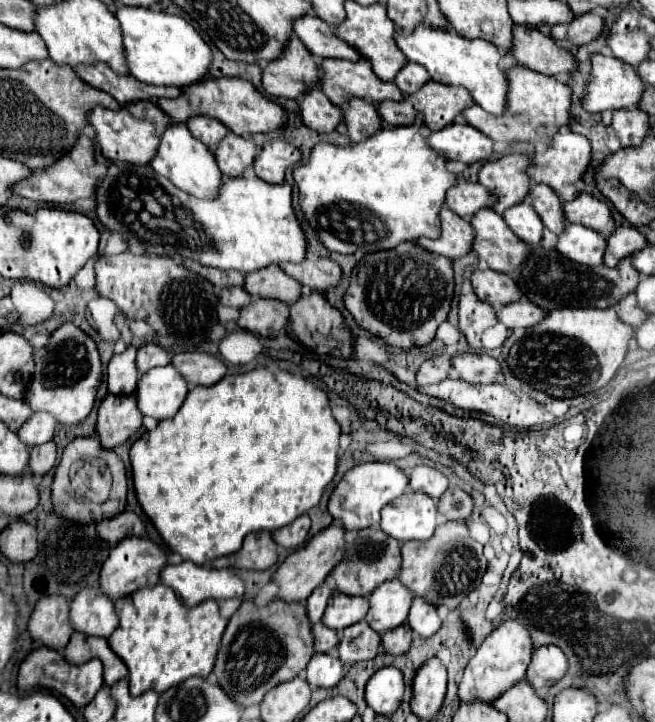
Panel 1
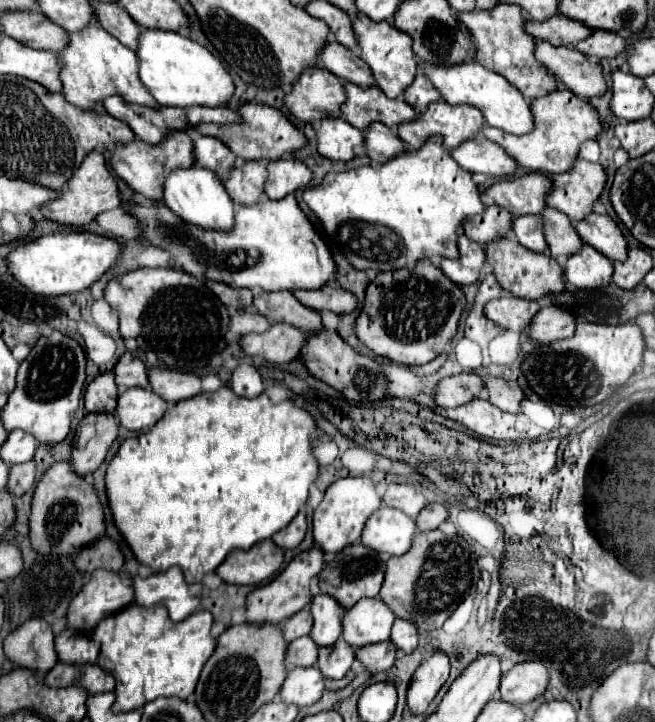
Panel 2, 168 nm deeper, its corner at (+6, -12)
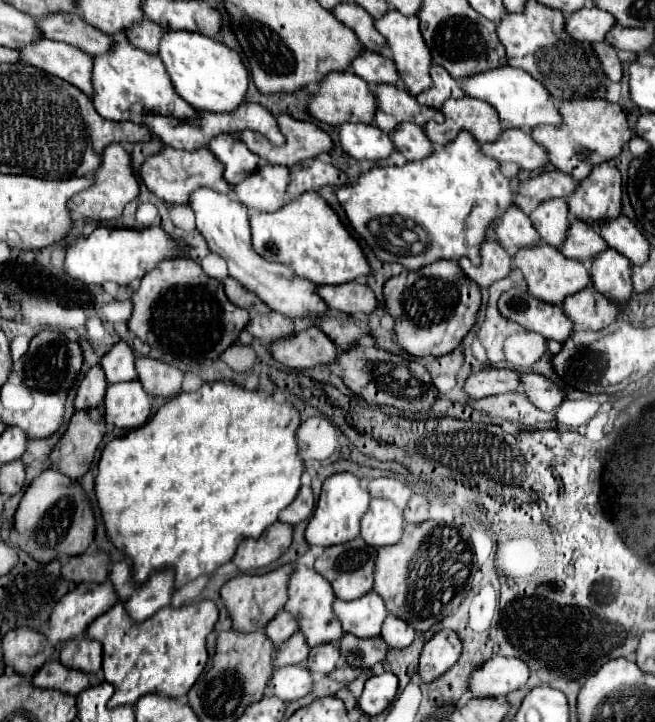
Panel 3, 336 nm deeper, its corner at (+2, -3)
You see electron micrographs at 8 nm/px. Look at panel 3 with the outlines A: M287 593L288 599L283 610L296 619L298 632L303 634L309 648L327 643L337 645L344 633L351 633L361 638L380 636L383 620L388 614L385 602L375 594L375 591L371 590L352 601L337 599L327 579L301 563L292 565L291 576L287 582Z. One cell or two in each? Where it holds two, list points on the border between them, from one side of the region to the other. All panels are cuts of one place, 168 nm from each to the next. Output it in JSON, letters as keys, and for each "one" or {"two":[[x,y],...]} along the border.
{"A":{"two":[[336,598],[331,605],[332,613],[344,632]]}}

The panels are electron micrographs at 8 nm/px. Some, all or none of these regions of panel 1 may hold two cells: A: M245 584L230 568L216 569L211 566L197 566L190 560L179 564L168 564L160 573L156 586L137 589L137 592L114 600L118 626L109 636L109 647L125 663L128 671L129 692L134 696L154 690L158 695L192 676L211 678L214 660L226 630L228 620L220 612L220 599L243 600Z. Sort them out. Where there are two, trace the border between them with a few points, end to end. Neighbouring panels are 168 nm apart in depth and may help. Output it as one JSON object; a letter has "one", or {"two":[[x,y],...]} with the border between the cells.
{"A":{"two":[[159,583],[167,585],[186,607],[191,607],[210,598],[217,601]]}}

